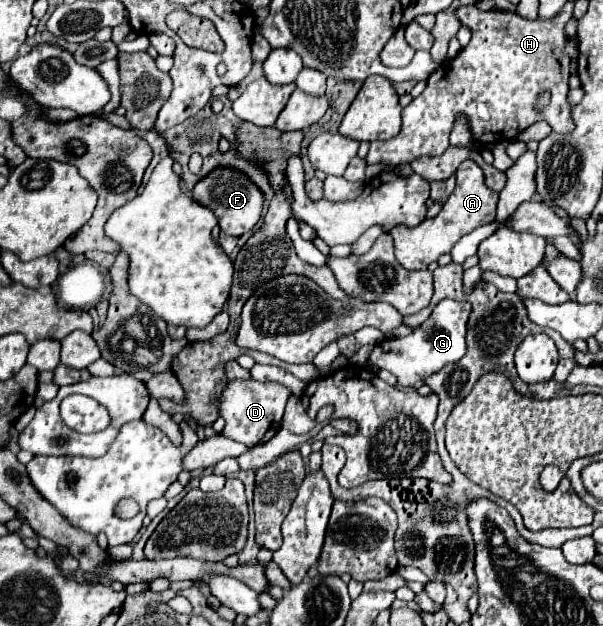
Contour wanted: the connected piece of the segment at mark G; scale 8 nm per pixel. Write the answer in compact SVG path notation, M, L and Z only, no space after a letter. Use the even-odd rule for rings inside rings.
M449 298L441 300L435 306L433 314L417 330L413 330L405 338L385 338L383 342L379 342L373 348L369 360L377 368L385 368L391 374L395 374L399 386L409 388L409 386L425 380L427 376L439 372L443 366L455 364L463 358L463 354L467 350L465 334L467 334L469 316L471 316L471 304L449 300Z

